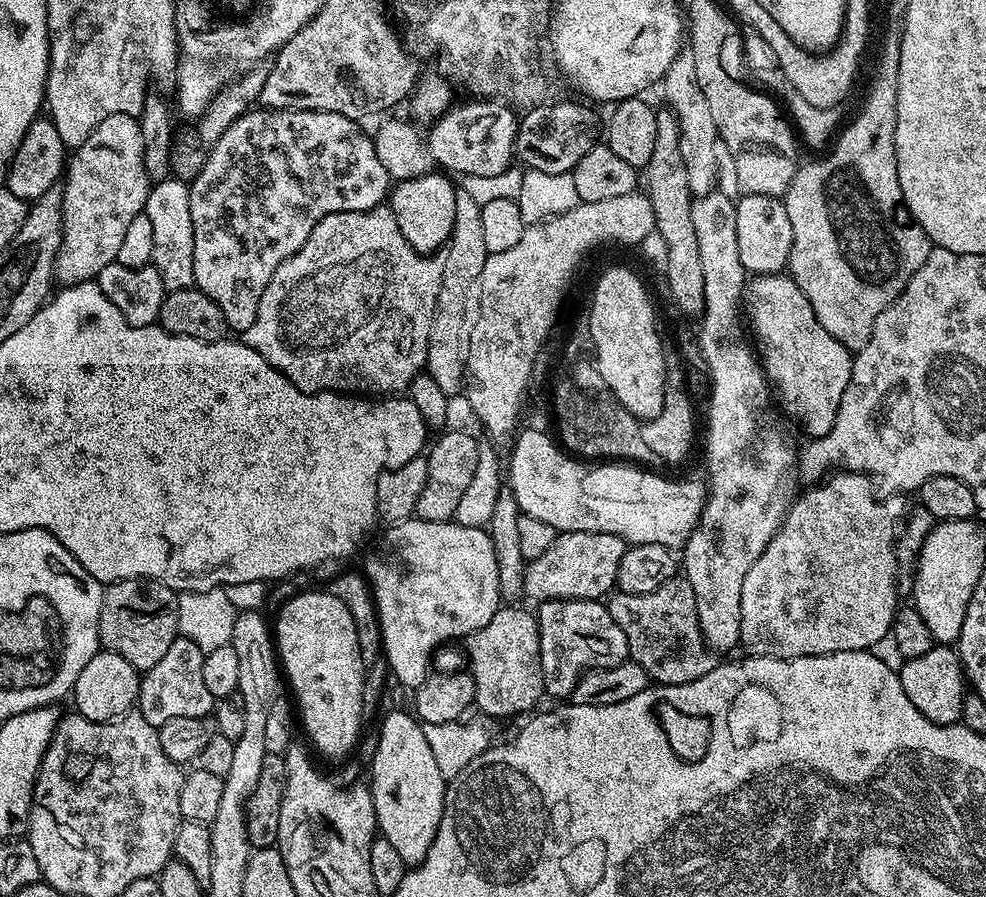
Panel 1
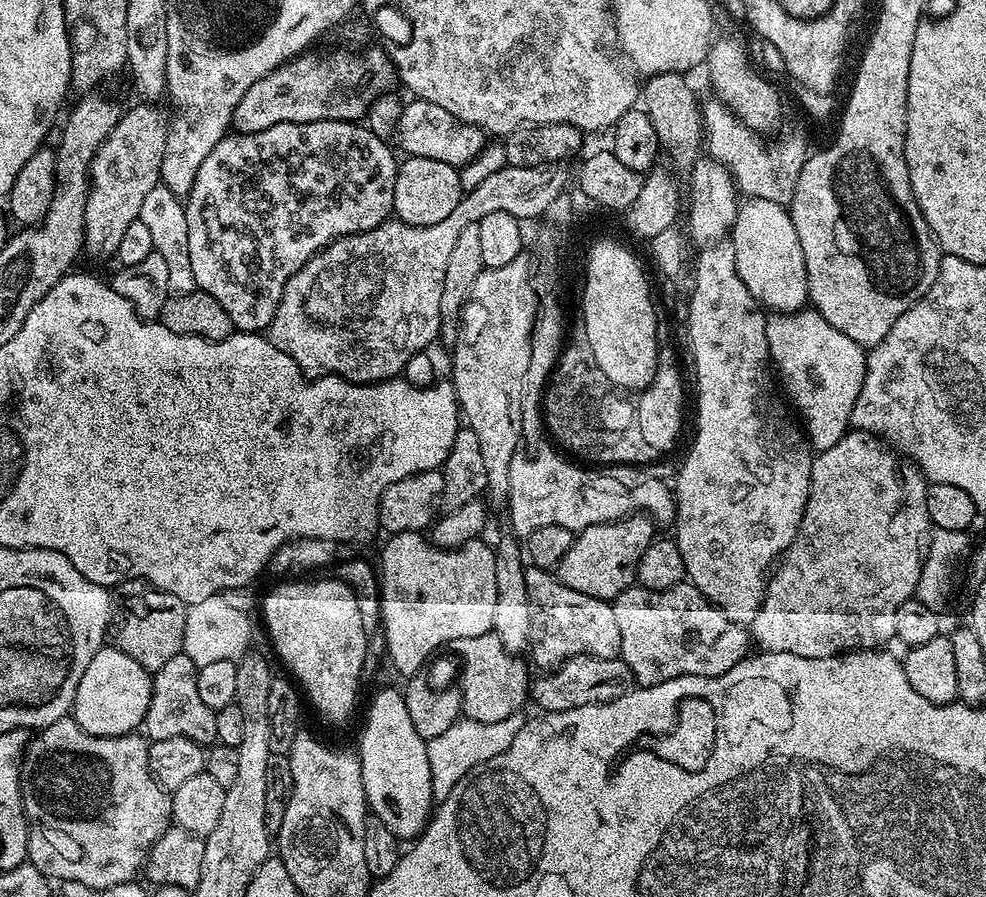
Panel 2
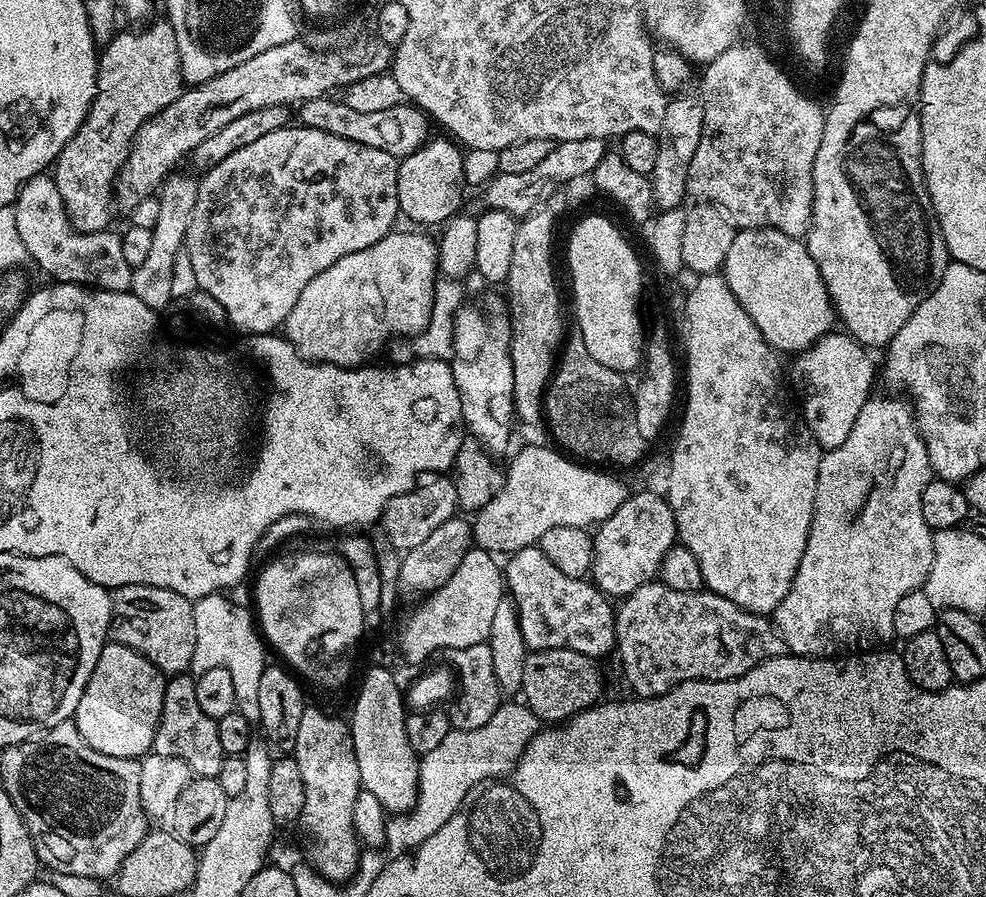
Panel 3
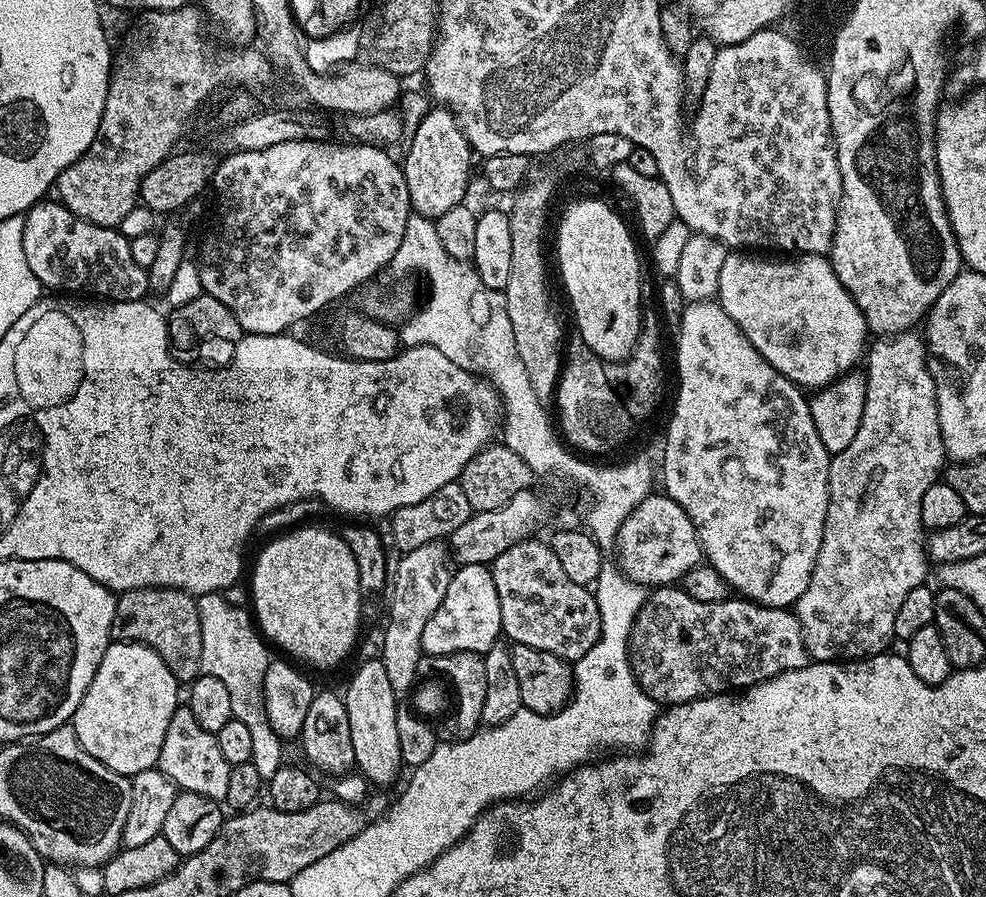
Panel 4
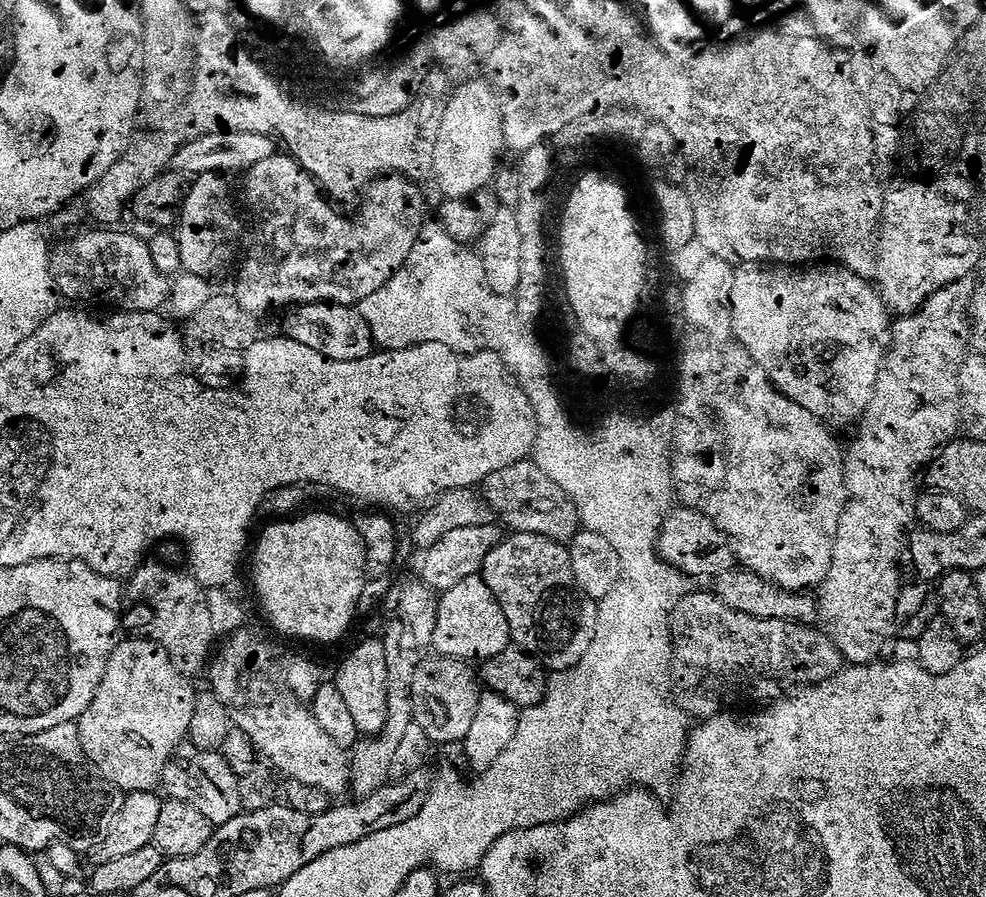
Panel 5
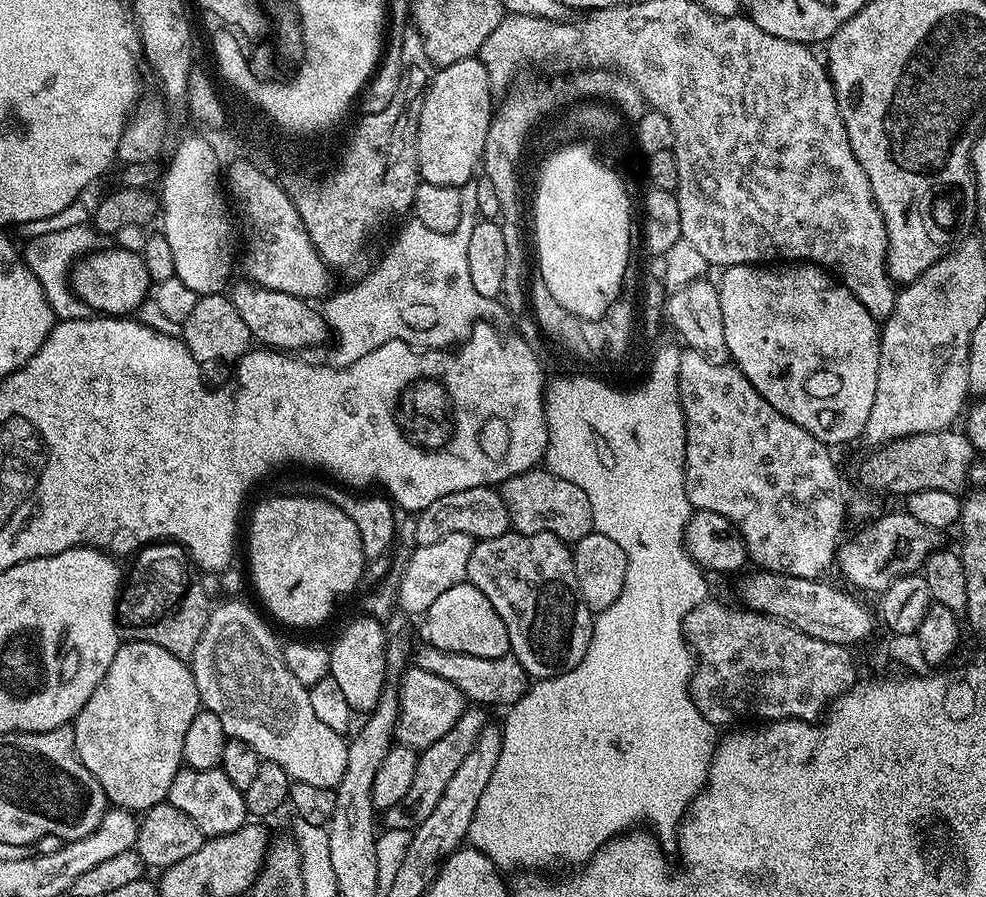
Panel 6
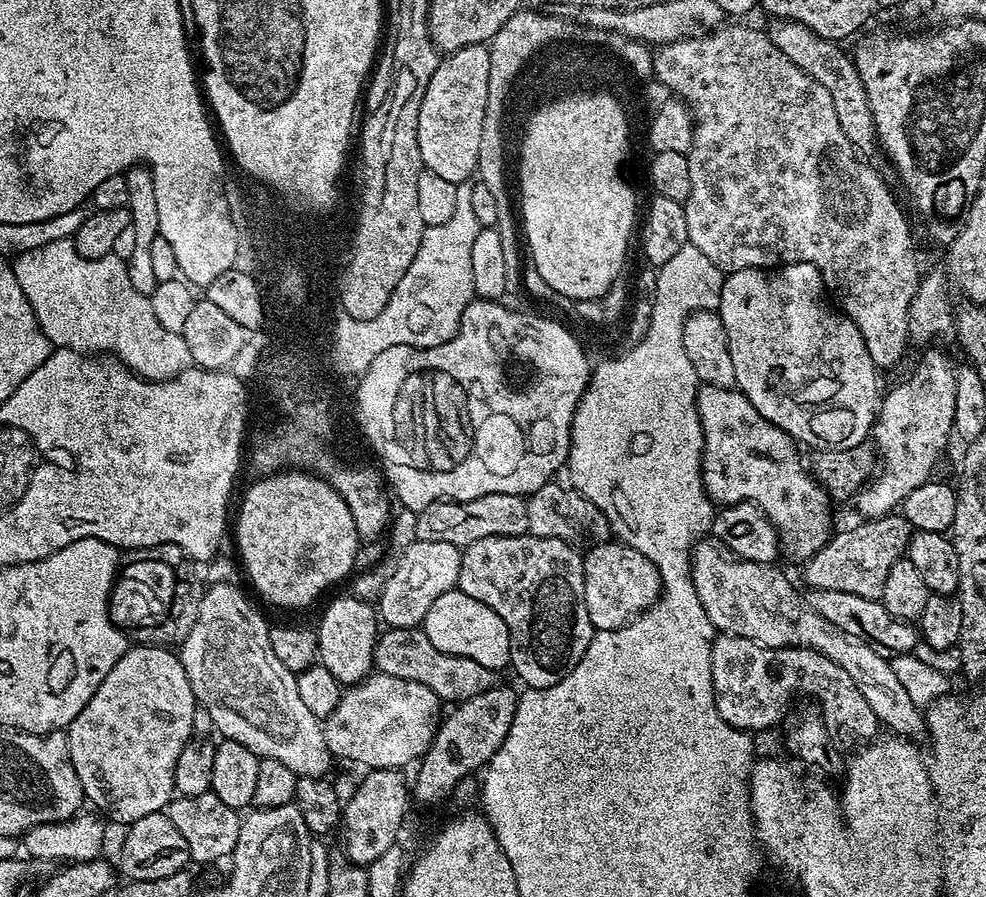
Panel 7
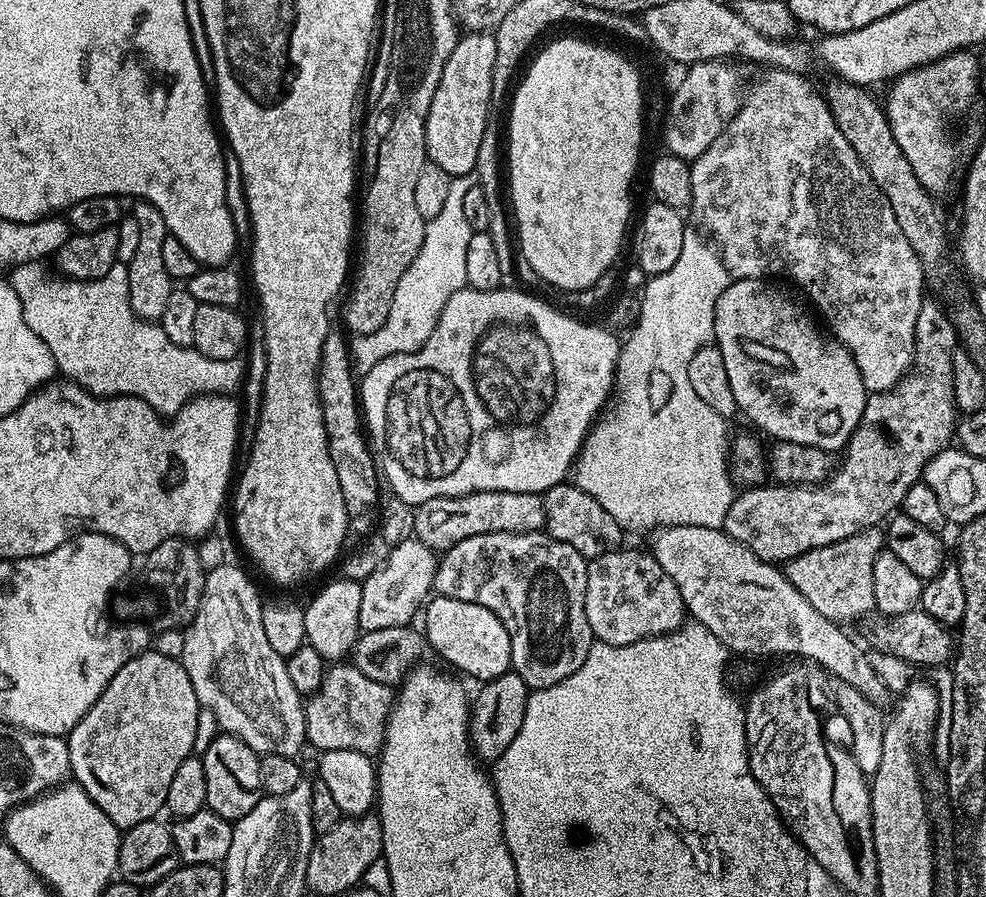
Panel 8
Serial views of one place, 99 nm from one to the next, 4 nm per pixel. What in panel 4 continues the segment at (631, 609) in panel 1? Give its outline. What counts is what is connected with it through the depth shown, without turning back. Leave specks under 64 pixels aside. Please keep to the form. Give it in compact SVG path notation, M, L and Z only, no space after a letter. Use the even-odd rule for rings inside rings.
M660 586L640 609L630 637L630 659L636 680L657 705L689 704L703 696L719 696L733 690L747 690L780 672L798 670L810 663L804 644L804 631L795 611L786 608L767 608L743 598L722 602L698 602L690 598L683 587Z

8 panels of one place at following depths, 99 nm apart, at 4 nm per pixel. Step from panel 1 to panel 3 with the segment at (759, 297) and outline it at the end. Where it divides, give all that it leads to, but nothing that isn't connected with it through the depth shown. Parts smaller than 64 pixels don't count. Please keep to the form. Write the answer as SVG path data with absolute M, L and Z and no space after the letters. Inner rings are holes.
M833 330L820 340L815 340L813 344L799 353L792 364L792 380L796 383L796 388L800 391L800 400L804 403L802 407L802 419L814 434L816 441L820 443L821 449L837 448L846 442L850 430L854 430L854 422L858 419L858 410L873 395L872 379L877 379L878 368L872 365L873 353L853 340L851 336L840 330Z

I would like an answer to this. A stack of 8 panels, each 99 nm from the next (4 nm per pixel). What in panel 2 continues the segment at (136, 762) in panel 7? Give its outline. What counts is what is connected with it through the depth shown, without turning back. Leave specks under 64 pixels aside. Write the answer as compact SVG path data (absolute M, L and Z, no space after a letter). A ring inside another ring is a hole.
M105 646L90 658L90 666L82 673L82 682L78 682L78 690L74 694L74 702L70 713L71 719L78 722L78 726L86 734L95 736L127 736L135 733L141 727L146 718L146 710L150 706L150 694L152 693L153 673L147 672L130 654L122 654L122 650L111 646Z

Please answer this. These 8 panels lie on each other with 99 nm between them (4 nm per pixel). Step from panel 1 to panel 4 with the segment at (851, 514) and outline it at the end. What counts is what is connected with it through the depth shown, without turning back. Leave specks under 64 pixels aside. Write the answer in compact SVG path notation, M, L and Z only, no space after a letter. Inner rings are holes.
M919 331L897 332L890 336L873 339L866 352L866 364L867 360L868 381L866 382L866 402L862 410L862 426L858 426L858 434L854 434L854 442L850 442L850 446L846 446L846 450L832 456L830 502L826 510L822 546L818 550L818 558L814 562L810 586L806 586L806 594L802 594L802 598L798 598L794 605L796 617L804 631L804 644L808 648L808 655L816 662L865 660L868 656L879 656L880 653L889 651L888 643L893 643L894 640L894 618L898 618L898 609L901 608L906 594L910 594L910 590L925 583L924 575L927 574L928 568L930 569L926 551L926 529L922 522L922 494L926 494L926 490L930 490L930 486L937 483L938 477L945 471L946 453L938 416L936 379L932 376L932 371L928 369L928 345Z

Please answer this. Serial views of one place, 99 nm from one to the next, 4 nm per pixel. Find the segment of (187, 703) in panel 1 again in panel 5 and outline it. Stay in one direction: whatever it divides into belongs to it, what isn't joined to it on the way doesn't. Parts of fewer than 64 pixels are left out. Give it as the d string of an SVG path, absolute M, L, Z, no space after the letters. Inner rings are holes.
M191 742L181 744L166 762L160 775L160 784L167 799L190 802L190 806L206 814L214 826L234 818L242 811L238 794L240 777L234 774L234 770L230 770L230 766L226 766L226 758L211 748L199 748Z

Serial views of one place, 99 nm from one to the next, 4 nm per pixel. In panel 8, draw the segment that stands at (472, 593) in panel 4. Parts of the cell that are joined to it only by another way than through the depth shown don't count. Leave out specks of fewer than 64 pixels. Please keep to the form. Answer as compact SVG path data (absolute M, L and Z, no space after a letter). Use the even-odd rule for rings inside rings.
M433 595L423 609L422 620L423 616L422 631L428 647L449 664L449 669L457 668L452 670L457 673L465 672L466 675L480 680L479 682L498 678L511 669L510 634L506 634L506 626L502 626L498 614L486 610L486 606L474 602L458 602L458 598Z

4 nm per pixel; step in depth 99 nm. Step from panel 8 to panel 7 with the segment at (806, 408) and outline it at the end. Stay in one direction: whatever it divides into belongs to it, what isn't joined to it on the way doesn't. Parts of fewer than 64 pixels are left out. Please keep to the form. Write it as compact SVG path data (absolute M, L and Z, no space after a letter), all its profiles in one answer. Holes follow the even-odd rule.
M781 264L778 268L747 268L727 273L720 291L718 309L720 321L726 330L730 362L734 362L735 387L748 399L750 406L754 406L754 410L758 410L758 414L762 414L762 418L774 422L774 426L778 426L783 432L790 434L792 439L801 445L809 444L809 449L812 450L849 448L865 443L872 431L872 423L876 420L878 407L878 392L876 396L878 369L866 350L866 342L862 342L862 330L858 330L858 326L854 326L850 317L833 307L830 300L830 305L828 305L827 299L829 300L829 297L826 295L824 279L820 277L819 270L813 264Z

